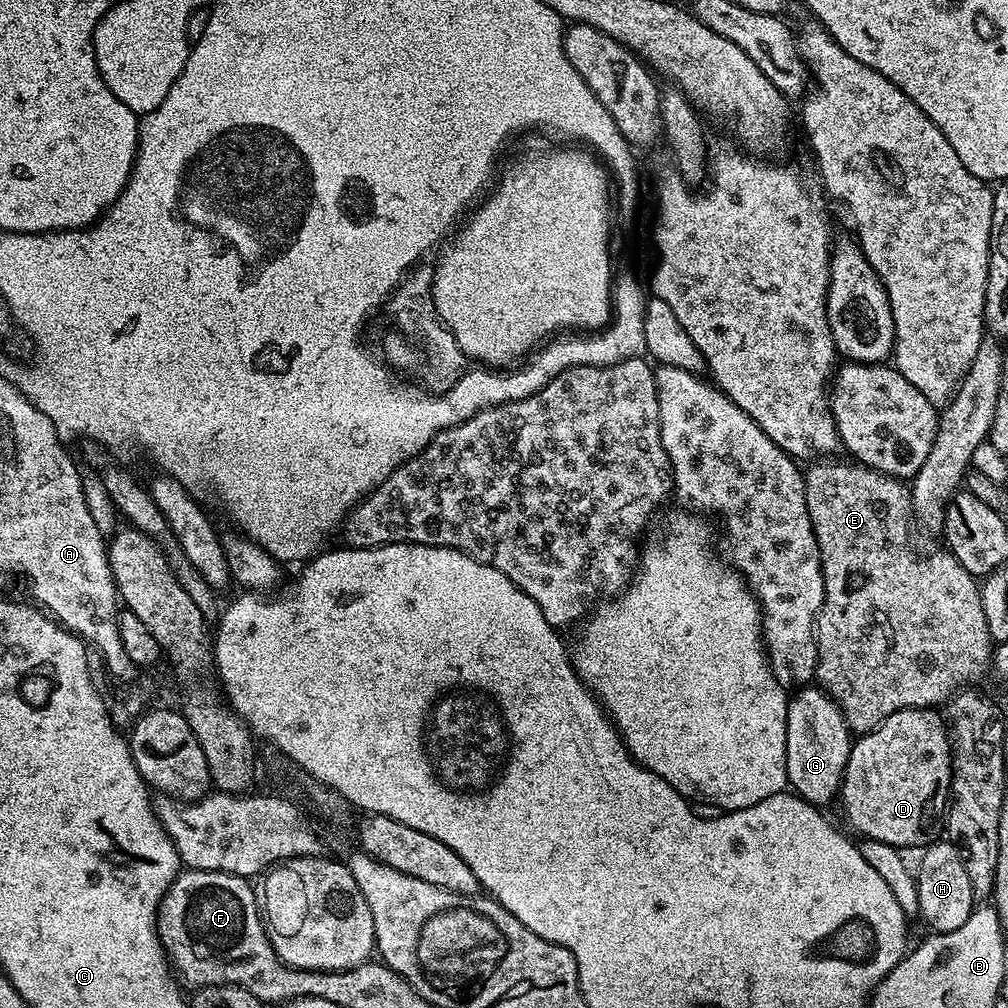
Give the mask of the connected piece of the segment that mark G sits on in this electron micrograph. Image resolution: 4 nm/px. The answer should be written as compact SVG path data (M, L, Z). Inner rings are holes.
M797 689L787 706L787 778L789 787L817 806L837 799L852 745L852 731L839 704L823 689Z

